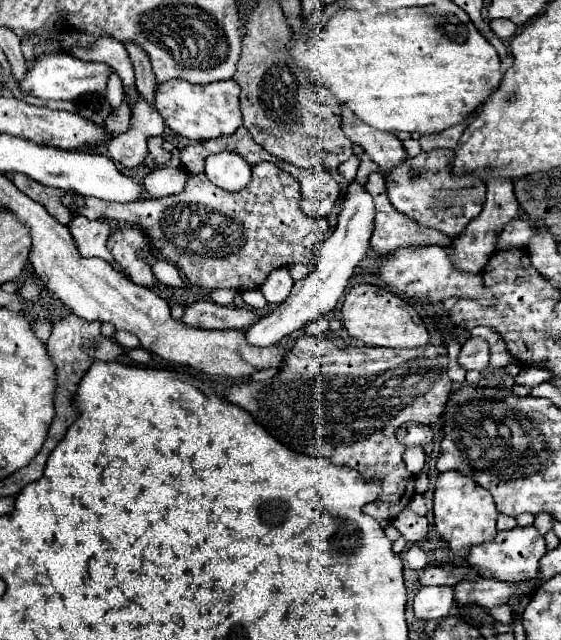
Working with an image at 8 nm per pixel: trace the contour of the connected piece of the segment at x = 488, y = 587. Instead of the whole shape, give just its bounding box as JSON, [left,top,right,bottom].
[456,579,516,609]

